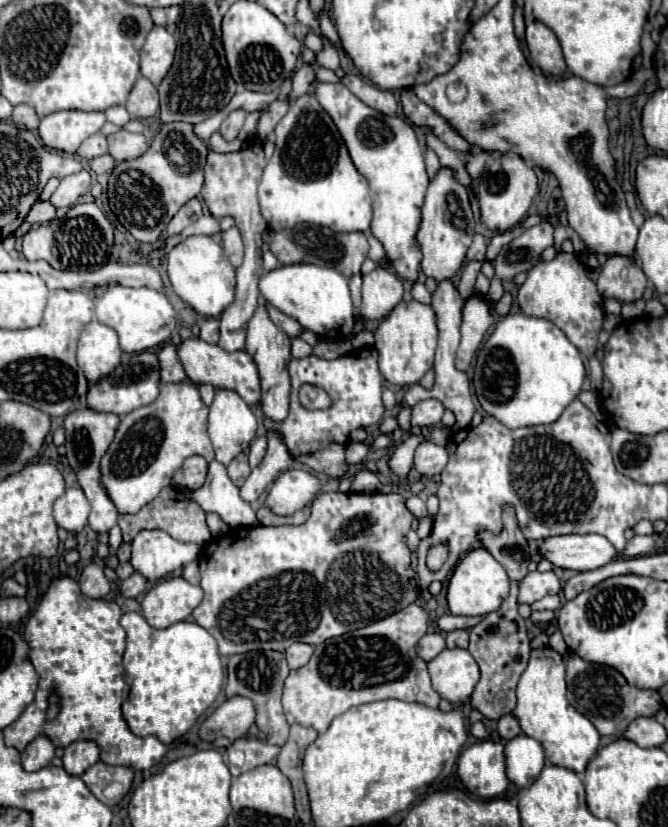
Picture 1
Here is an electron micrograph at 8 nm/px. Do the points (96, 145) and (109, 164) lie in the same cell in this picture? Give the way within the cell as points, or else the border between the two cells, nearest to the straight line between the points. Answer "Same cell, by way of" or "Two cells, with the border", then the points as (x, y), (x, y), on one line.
Two cells, with the border (88, 163), (93, 158), (108, 153)

